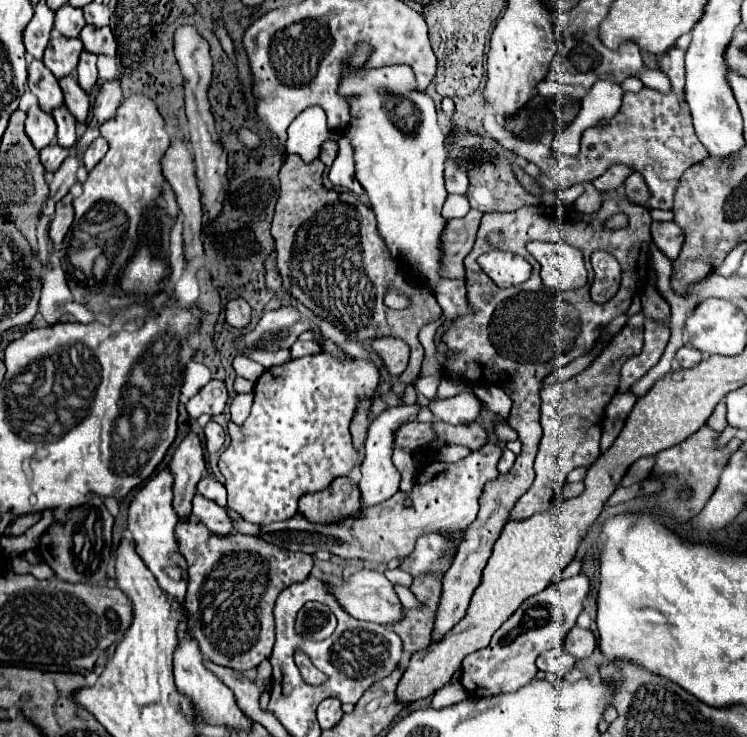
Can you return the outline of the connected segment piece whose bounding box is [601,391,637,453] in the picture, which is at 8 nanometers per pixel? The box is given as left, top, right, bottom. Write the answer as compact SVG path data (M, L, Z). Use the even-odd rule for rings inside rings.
M625 391L625 393L617 393L613 397L613 401L609 403L607 415L605 415L607 431L603 431L603 437L601 437L601 453L605 453L613 445L613 441L617 439L617 435L623 429L625 419L627 419L629 411L633 409L635 401L637 401L637 395L631 391Z

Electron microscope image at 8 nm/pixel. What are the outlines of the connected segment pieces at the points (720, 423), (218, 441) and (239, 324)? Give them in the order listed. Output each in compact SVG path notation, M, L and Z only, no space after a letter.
M719 403L715 407L715 411L711 413L711 417L707 419L707 425L711 429L717 429L717 431L723 431L727 427L727 419L725 419L725 403Z
M209 421L207 427L203 429L203 433L205 433L205 447L207 447L209 453L215 453L215 451L219 451L219 449L223 447L225 429L223 429L219 423Z
M233 299L227 303L225 309L225 319L231 327L235 329L243 329L251 323L251 307L245 299Z

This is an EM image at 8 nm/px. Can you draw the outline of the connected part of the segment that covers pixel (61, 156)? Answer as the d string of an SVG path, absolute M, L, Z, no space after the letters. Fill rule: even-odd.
M51 143L49 147L43 147L39 151L39 155L41 155L41 163L45 165L47 171L57 171L61 167L61 163L65 161L65 157L69 155L69 149L65 149L57 143Z

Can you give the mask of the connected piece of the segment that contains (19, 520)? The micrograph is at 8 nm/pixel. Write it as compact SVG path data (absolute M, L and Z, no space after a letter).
M25 515L25 517L15 517L9 525L7 525L7 529L3 531L3 535L13 535L13 537L17 537L17 535L21 535L21 533L25 533L31 525L35 525L39 521L39 515Z

